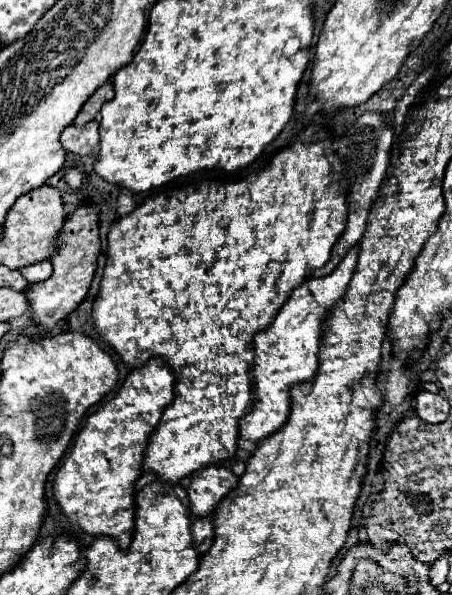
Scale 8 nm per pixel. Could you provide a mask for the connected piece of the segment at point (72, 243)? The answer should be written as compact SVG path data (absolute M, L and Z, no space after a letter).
M78 205L74 213L68 215L62 233L58 235L58 253L50 259L54 265L52 277L42 285L30 285L26 295L30 299L30 311L38 323L40 335L54 329L62 319L66 319L86 297L90 283L94 279L96 261L100 255L100 231L98 231L98 209L94 205Z

